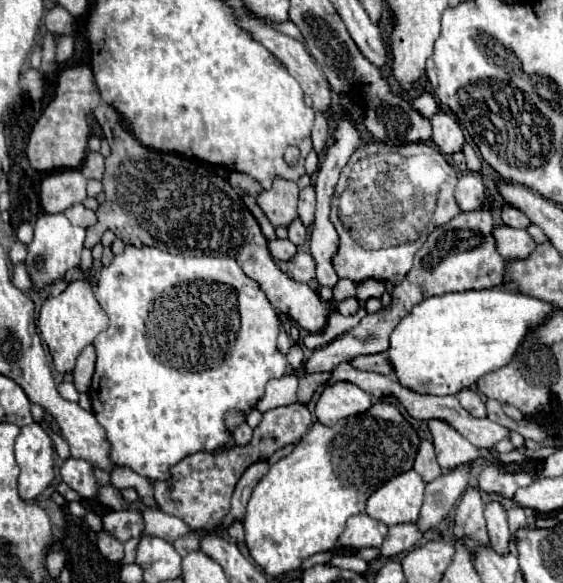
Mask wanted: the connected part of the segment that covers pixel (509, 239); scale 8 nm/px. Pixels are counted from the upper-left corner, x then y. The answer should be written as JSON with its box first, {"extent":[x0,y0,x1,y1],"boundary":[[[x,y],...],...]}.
{"extent":[495,225,535,259],"boundary":[[[507,225],[495,227],[495,241],[503,259],[525,259],[535,249],[535,241],[525,229],[513,229]]]}

